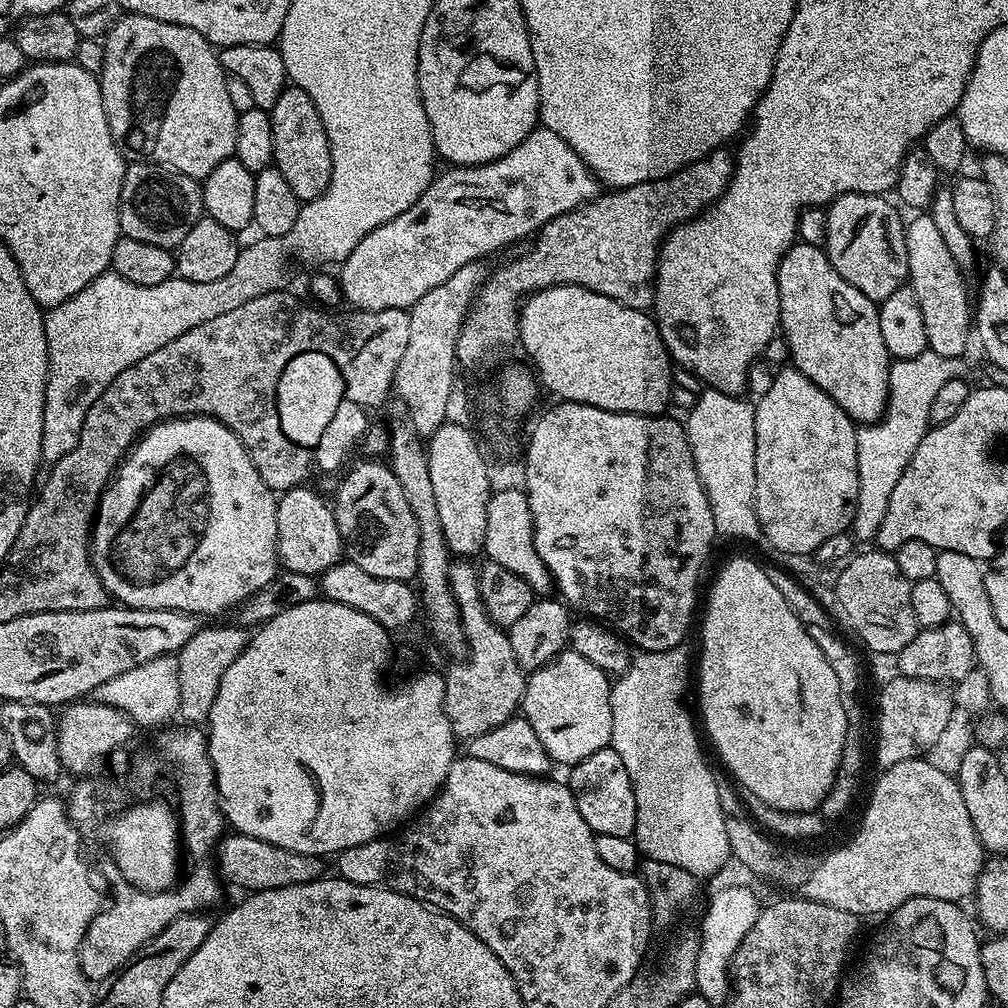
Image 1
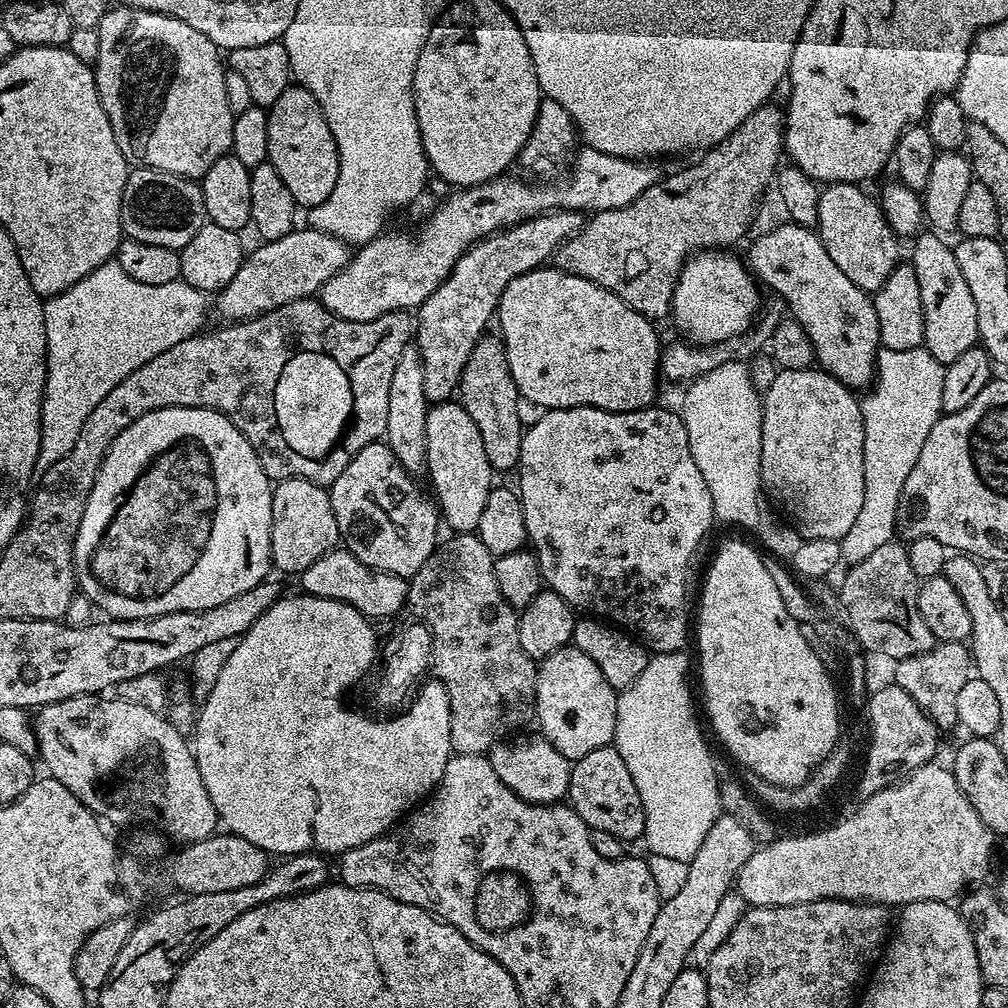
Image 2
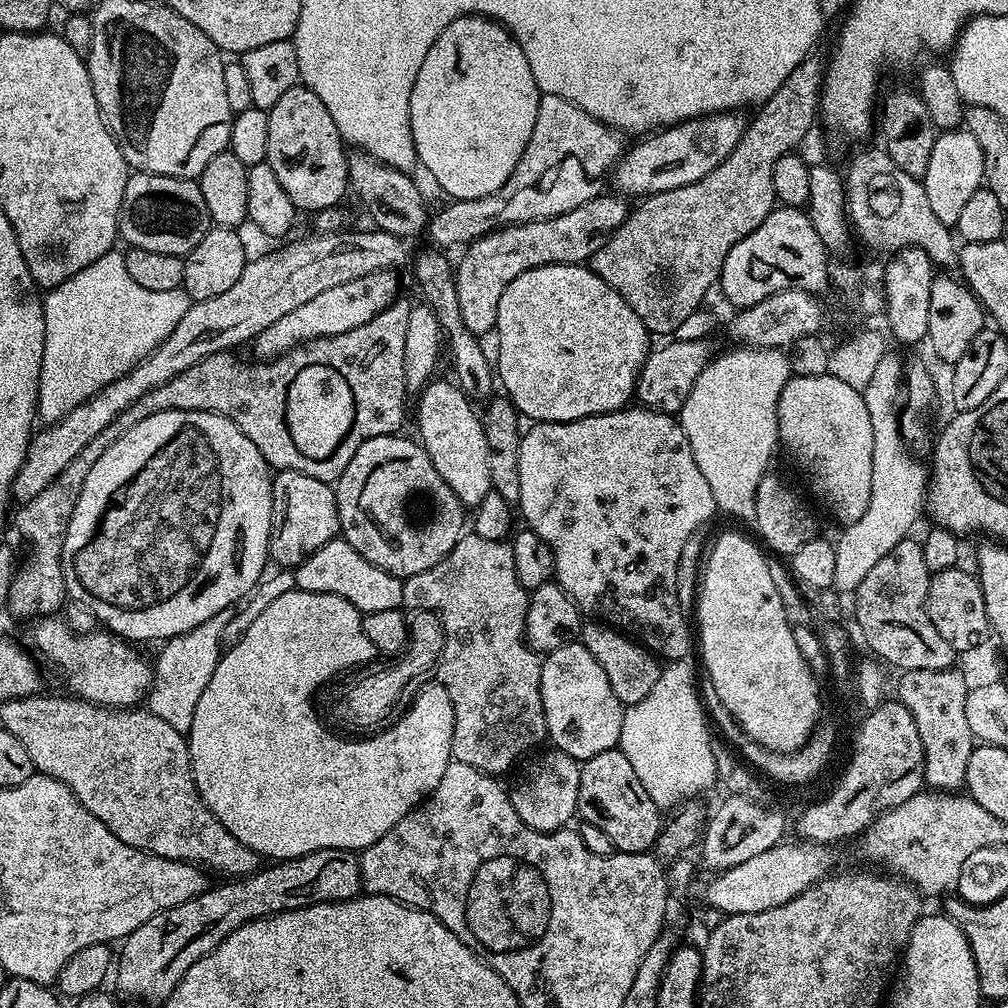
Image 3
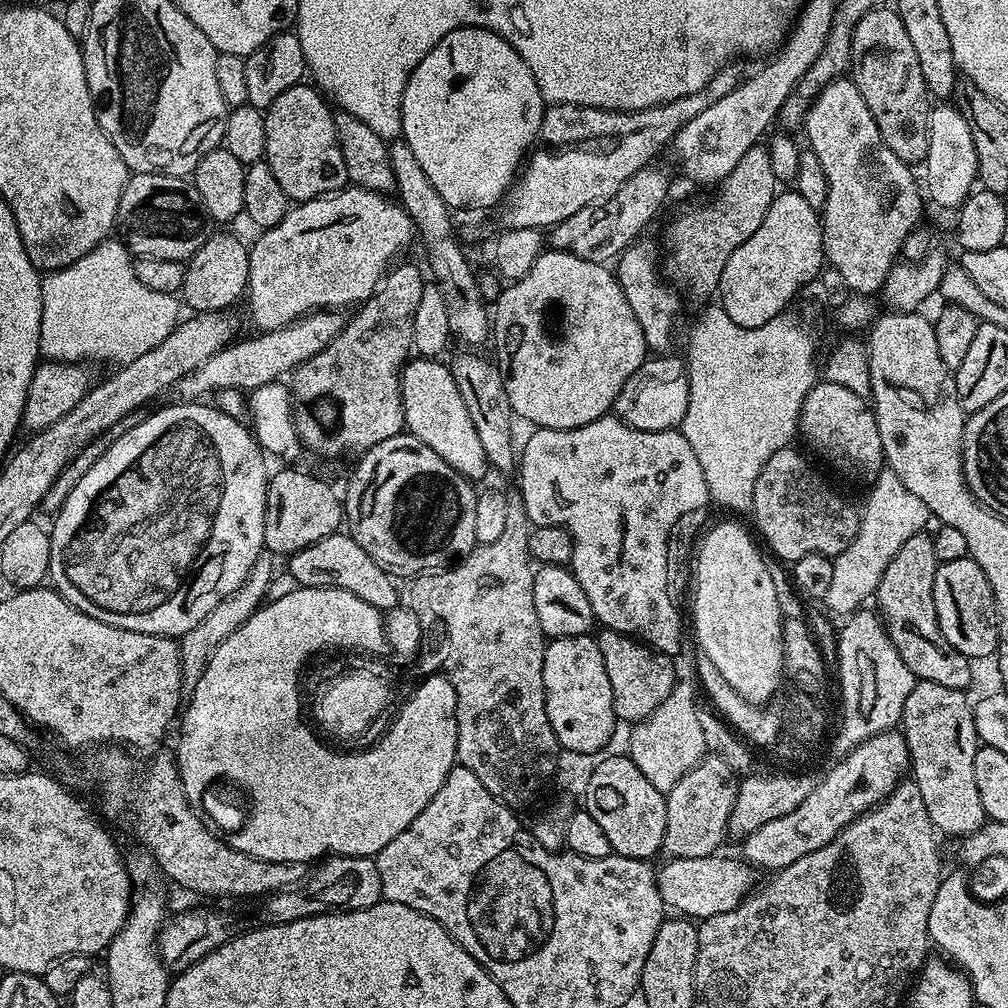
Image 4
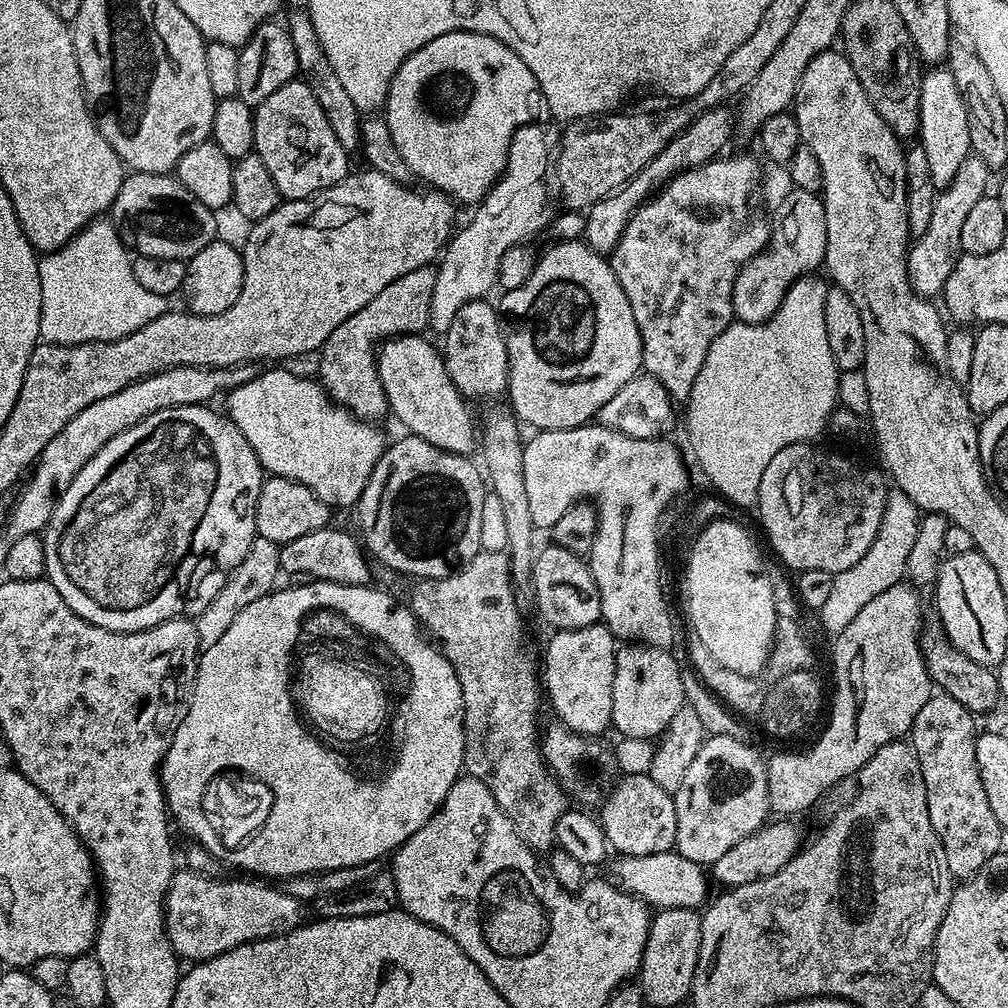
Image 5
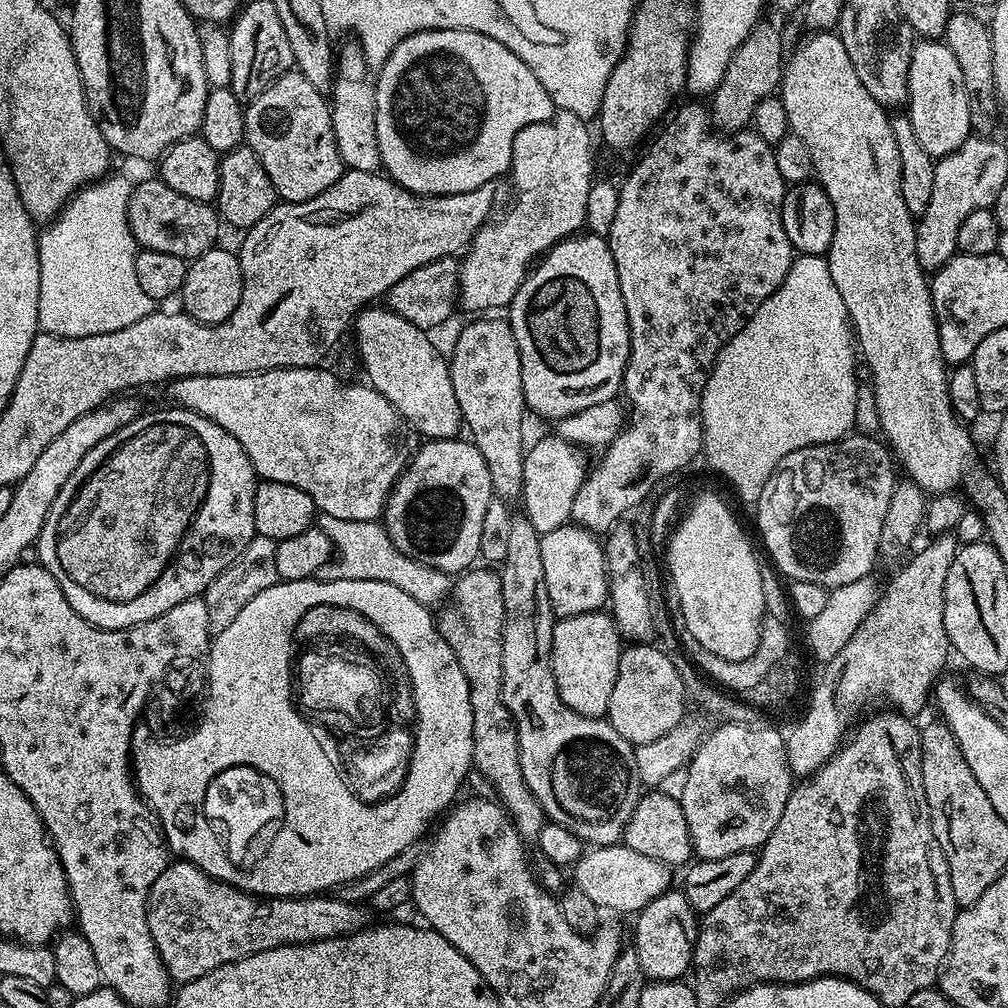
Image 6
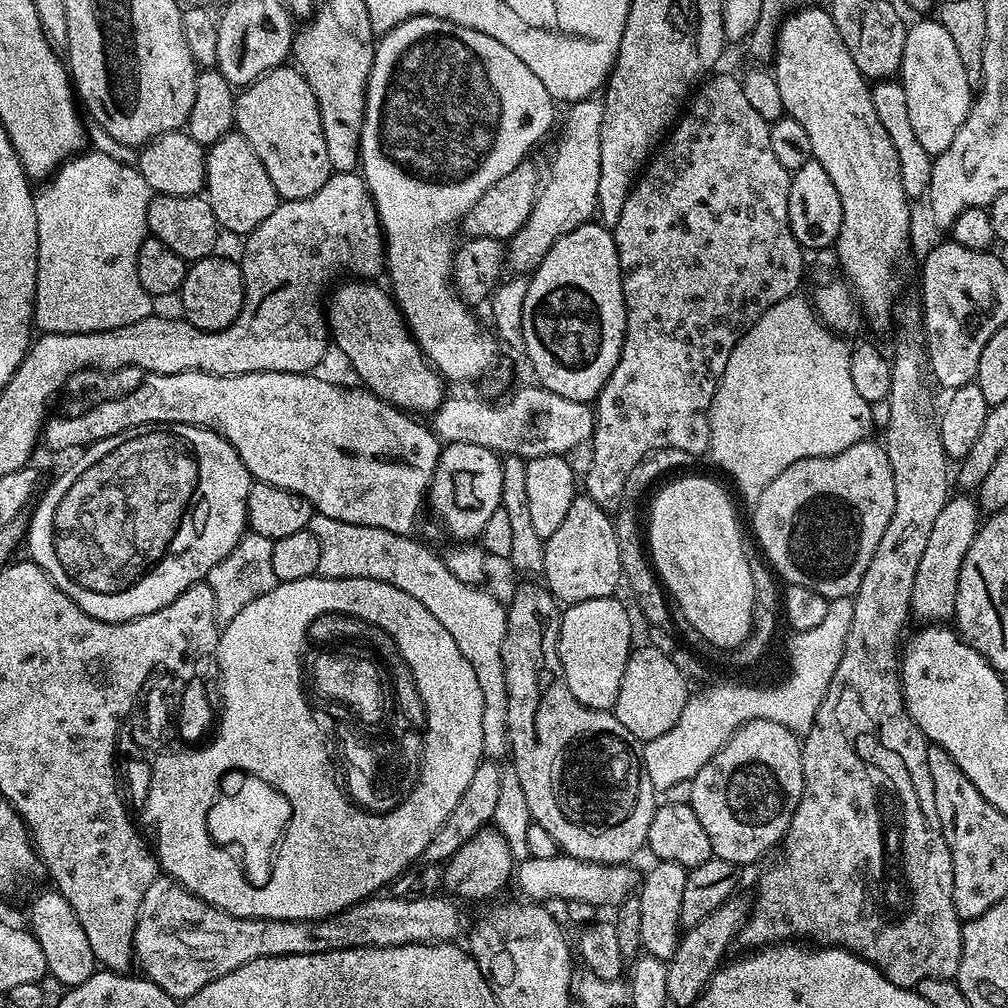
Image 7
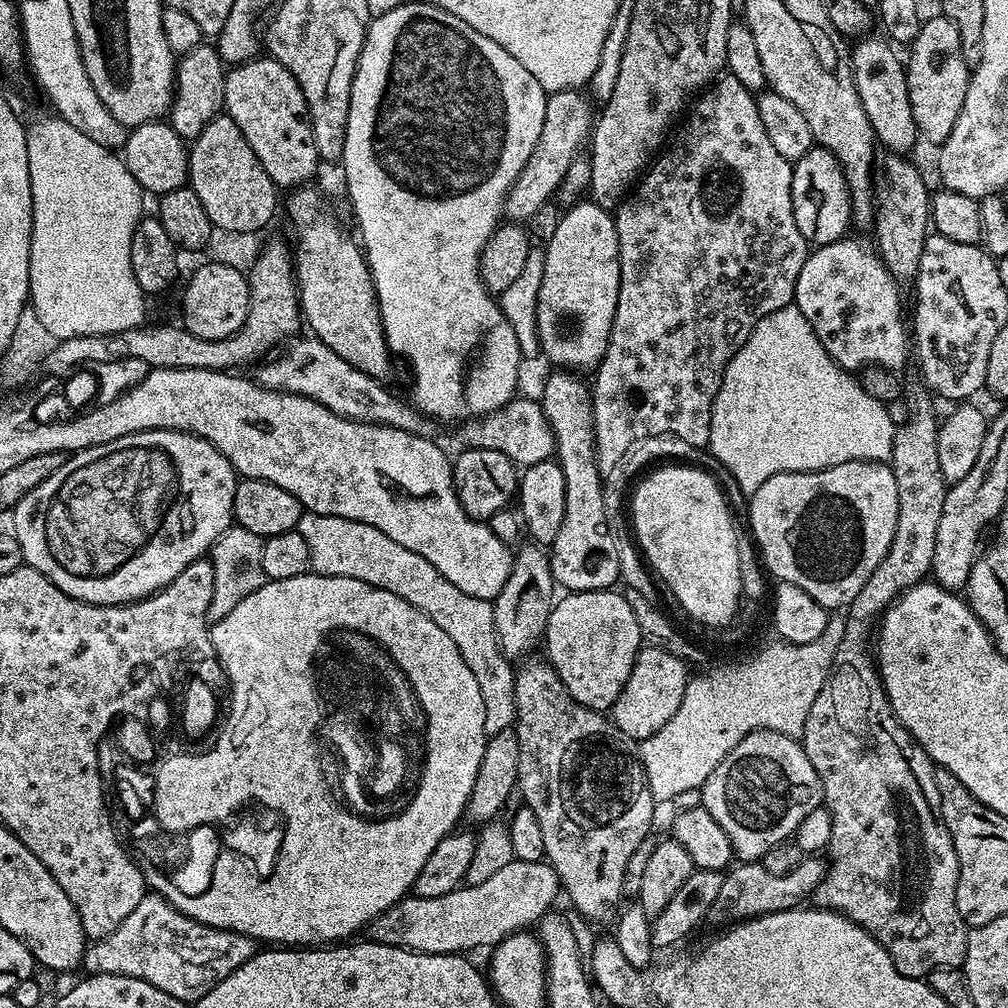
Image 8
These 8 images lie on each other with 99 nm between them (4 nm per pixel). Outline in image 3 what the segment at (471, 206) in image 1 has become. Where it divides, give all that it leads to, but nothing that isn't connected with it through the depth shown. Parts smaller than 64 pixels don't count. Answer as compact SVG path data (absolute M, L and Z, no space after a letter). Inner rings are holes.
M739 111L714 112L710 116L694 116L681 124L645 135L636 145L629 147L614 169L617 193L625 197L643 198L666 190L678 190L678 186L690 186L698 178L706 178L714 166L726 162L738 146L746 127L746 120ZM392 270L371 272L362 278L354 278L354 282L342 282L342 286L333 286L330 290L317 294L316 297L310 298L310 302L298 306L298 310L290 310L290 314L278 318L274 326L262 330L262 334L258 334L256 339L251 341L251 355L260 362L272 360L273 357L298 347L305 340L346 334L346 330L354 330L354 326L370 322L370 318L386 310L398 298L396 276L397 273Z

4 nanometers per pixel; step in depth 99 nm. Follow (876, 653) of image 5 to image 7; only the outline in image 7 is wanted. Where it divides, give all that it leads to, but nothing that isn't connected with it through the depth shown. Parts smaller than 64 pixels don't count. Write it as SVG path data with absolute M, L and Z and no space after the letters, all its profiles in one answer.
M968 494L958 495L942 506L942 514L938 514L934 527L930 529L930 539L926 542L926 551L922 554L922 562L918 564L918 574L914 578L912 612L920 615L924 622L948 622L955 617L958 574L962 570L966 550L970 550L982 520L977 501Z

